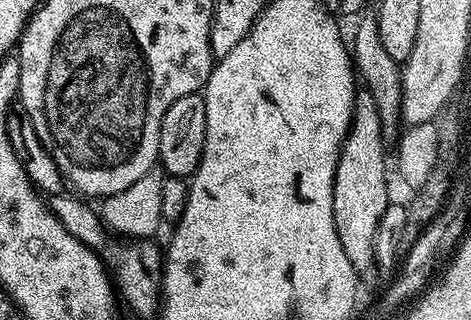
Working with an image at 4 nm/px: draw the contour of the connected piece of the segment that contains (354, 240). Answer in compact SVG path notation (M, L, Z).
M357 91L356 102L352 109L352 124L348 128L348 136L344 139L344 144L340 147L340 157L334 174L332 201L334 202L334 226L338 230L338 242L342 242L342 250L346 250L346 258L350 258L350 266L354 266L358 274L364 274L376 268L374 238L378 234L382 214L386 214L390 203L388 168L384 165L384 145L386 145L386 139L382 124L379 122L378 110L375 109L374 98L368 91Z

